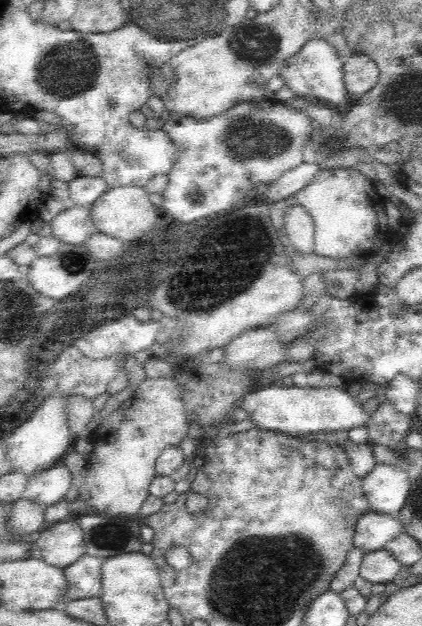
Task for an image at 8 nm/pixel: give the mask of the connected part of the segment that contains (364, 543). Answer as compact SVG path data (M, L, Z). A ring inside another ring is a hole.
M367 511L355 521L353 545L364 552L377 551L403 531L396 516Z

